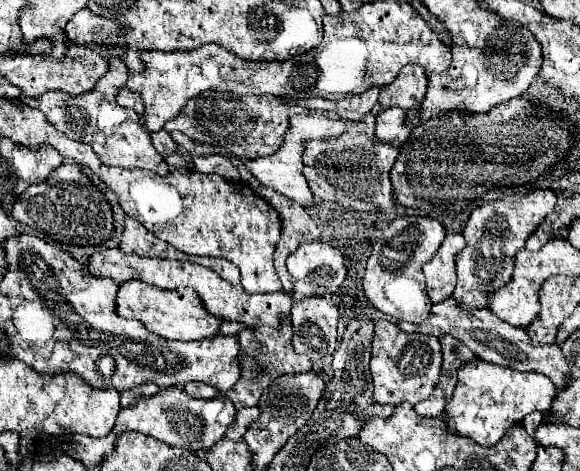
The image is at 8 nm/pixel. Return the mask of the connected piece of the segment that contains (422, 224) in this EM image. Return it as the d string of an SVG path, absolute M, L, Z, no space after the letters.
M397 217L385 227L383 235L373 245L373 253L363 275L365 297L381 313L409 323L421 323L425 317L429 317L431 301L425 291L425 277L421 269L427 261L433 259L447 235L441 221L433 221L429 217L417 219L421 221L405 221L405 217Z

